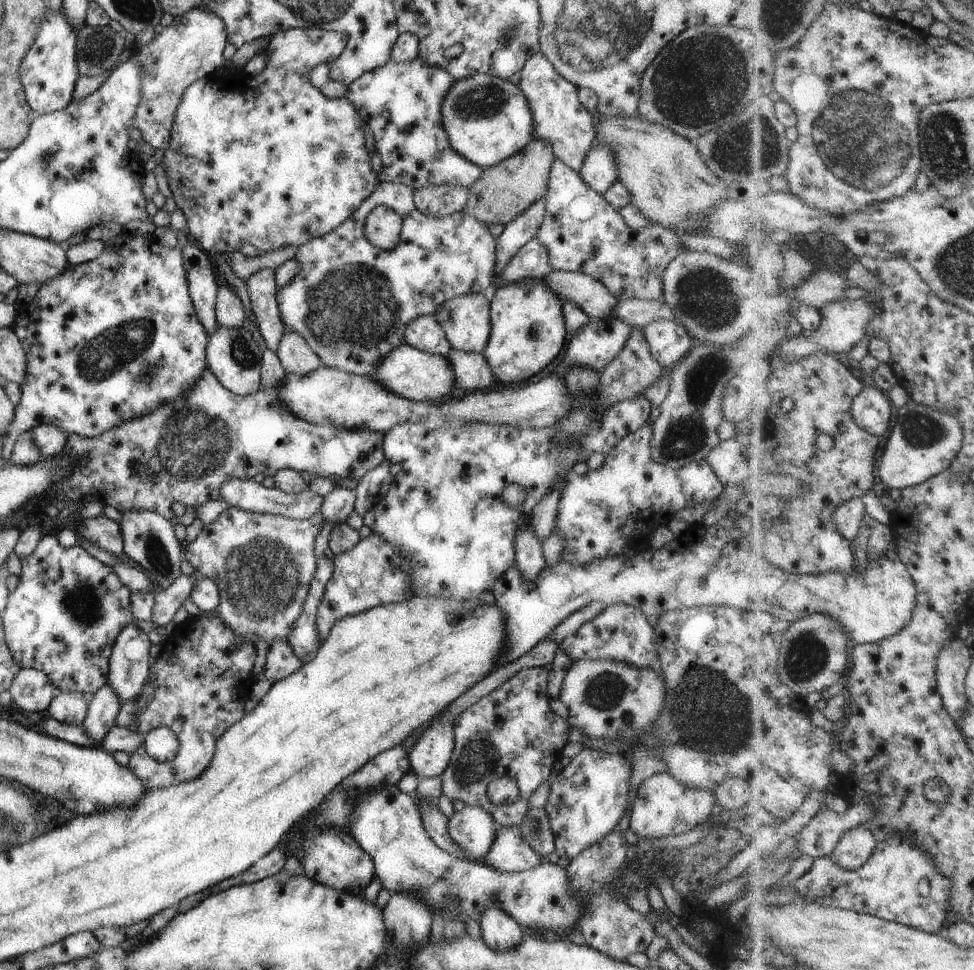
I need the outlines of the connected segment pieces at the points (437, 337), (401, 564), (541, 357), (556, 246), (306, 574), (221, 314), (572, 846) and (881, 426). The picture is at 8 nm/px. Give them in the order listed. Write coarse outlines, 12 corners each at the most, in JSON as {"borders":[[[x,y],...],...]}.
{"borders":[[[433,315],[403,328],[404,342],[444,357],[450,349]],[[371,532],[334,555],[316,608],[332,624],[413,597],[410,566]],[[543,281],[497,287],[481,355],[497,386],[563,348],[562,302]],[[550,164],[535,238],[553,271],[589,275],[619,301],[662,296],[685,250],[632,231],[602,194]],[[229,506],[182,556],[246,643],[286,640],[321,513]],[[229,286],[217,287],[214,309],[219,327],[245,326],[242,302]],[[583,747],[542,809],[571,860],[616,829],[630,762]],[[878,387],[855,397],[852,413],[862,429],[881,439],[893,406]]]}

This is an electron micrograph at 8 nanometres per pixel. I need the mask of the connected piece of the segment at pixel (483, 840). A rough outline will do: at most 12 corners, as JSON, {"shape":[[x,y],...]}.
{"shape":[[469,805],[446,827],[467,861],[487,854],[497,829],[488,812]]}

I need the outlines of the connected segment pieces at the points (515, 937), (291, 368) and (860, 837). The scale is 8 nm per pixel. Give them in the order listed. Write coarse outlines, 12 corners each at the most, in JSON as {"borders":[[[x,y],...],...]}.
{"borders":[[[496,905],[478,918],[481,940],[497,953],[525,930]],[[285,328],[275,354],[286,373],[322,366],[303,337]],[[861,825],[843,835],[830,857],[856,871],[874,855],[875,835]]]}

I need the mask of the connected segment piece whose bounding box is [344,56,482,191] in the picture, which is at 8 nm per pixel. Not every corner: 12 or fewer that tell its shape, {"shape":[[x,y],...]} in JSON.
{"shape":[[418,56],[346,87],[379,182],[469,188],[440,104],[455,81]]}

